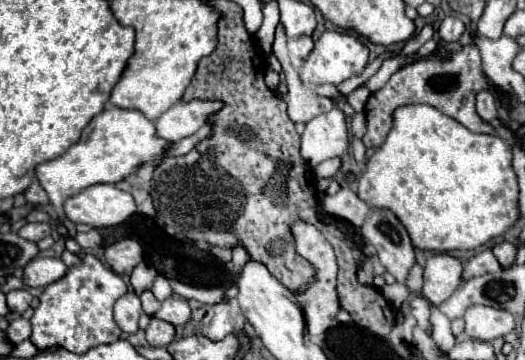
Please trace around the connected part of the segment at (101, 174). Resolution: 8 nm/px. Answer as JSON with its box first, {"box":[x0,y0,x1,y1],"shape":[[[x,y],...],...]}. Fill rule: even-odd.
{"box":[36,107,168,253],"shape":[[[106,107],[102,113],[92,117],[88,127],[84,129],[78,143],[74,143],[64,155],[40,163],[36,167],[36,179],[42,185],[42,189],[48,193],[50,205],[56,211],[58,221],[58,233],[66,241],[66,249],[70,253],[80,253],[80,245],[74,237],[68,235],[68,229],[64,227],[64,201],[80,191],[84,191],[90,185],[96,183],[118,183],[126,175],[134,173],[146,163],[158,163],[162,159],[162,149],[168,145],[168,141],[156,137],[154,123],[148,121],[140,111],[128,111],[118,107]]]}

